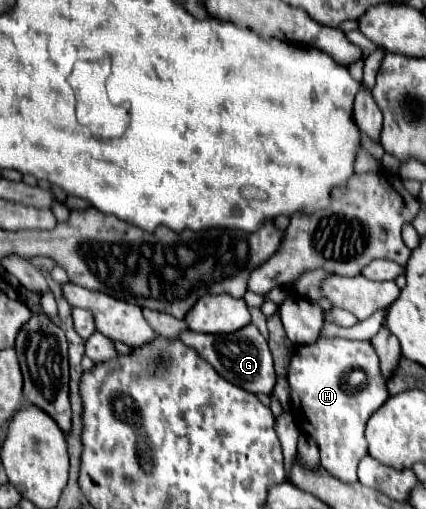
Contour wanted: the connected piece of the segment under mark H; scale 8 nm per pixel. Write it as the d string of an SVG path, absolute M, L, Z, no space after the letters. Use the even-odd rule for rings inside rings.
M318 338L314 344L298 346L294 358L288 368L288 384L290 384L290 412L298 424L298 428L312 436L320 450L320 464L338 480L342 482L356 482L356 468L358 462L368 454L368 444L364 438L364 428L370 418L386 400L386 380L380 372L380 360L366 340L346 340L346 338ZM346 378L356 378L354 386L346 382Z

